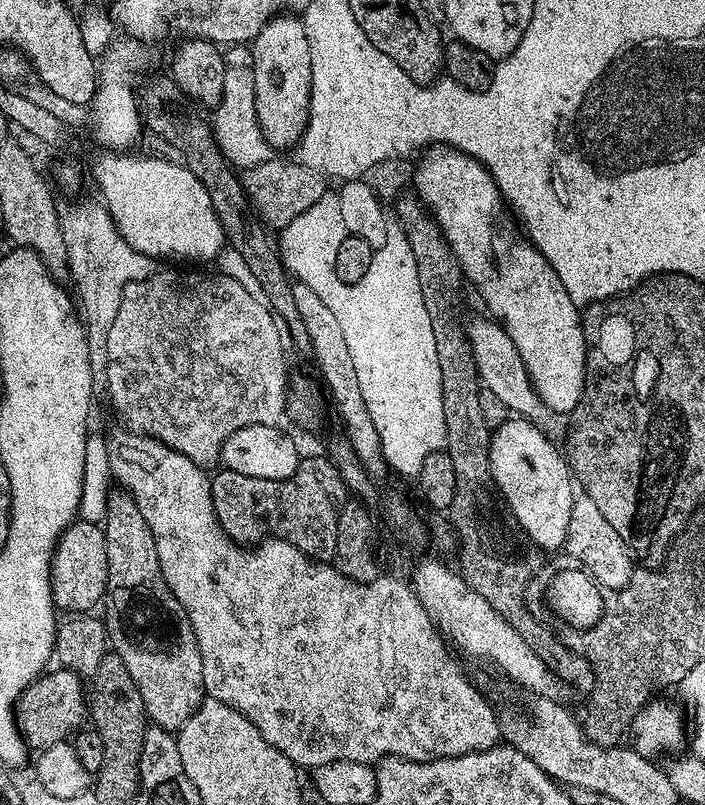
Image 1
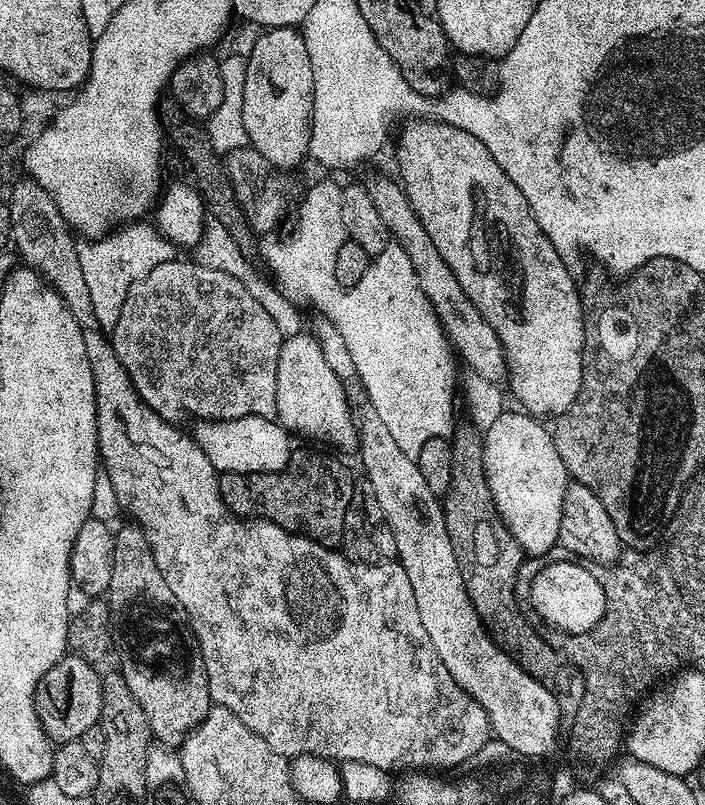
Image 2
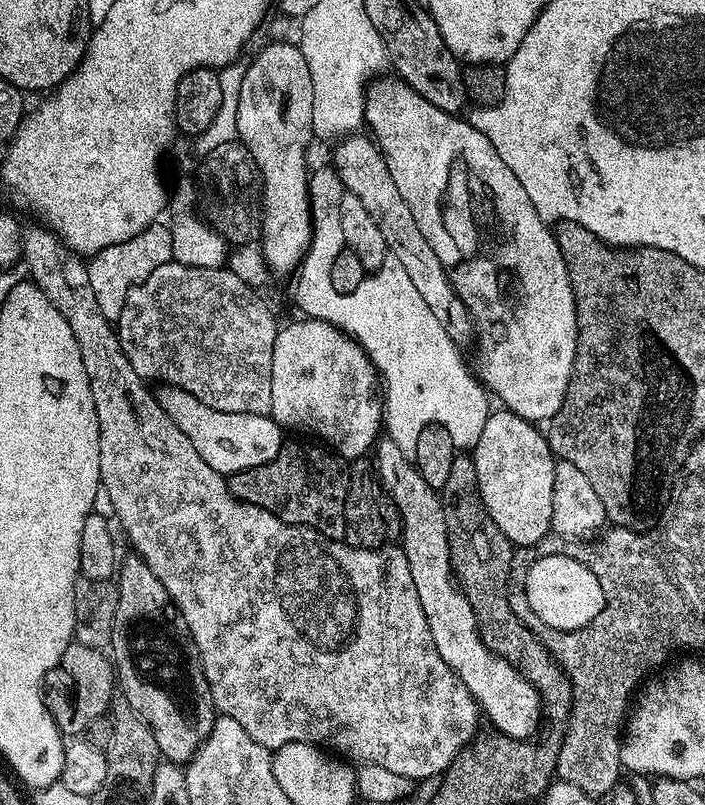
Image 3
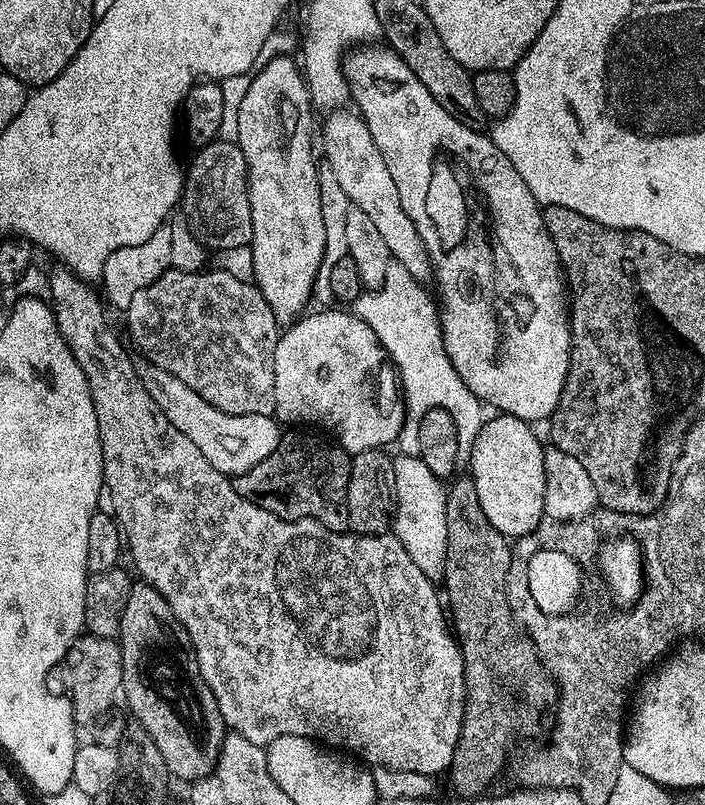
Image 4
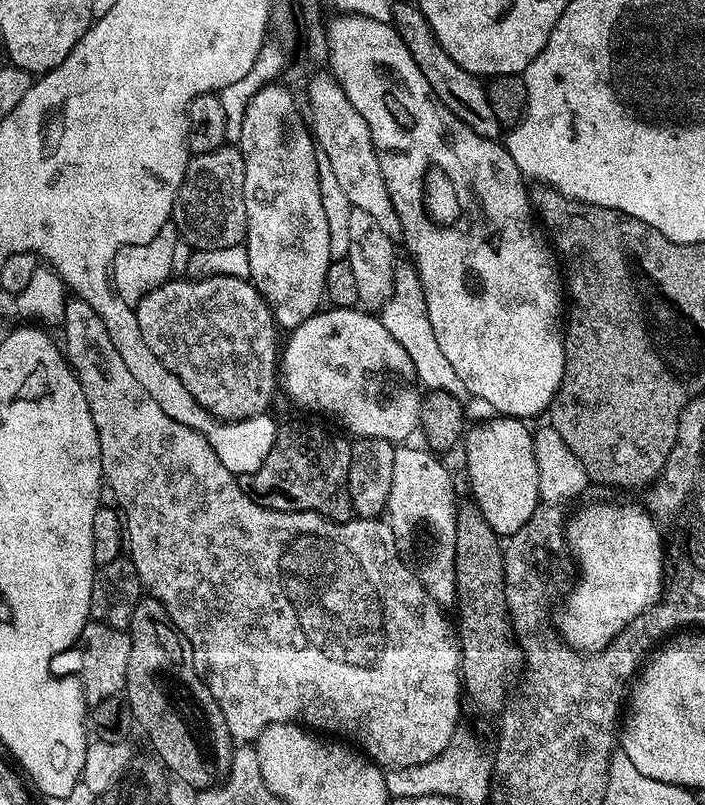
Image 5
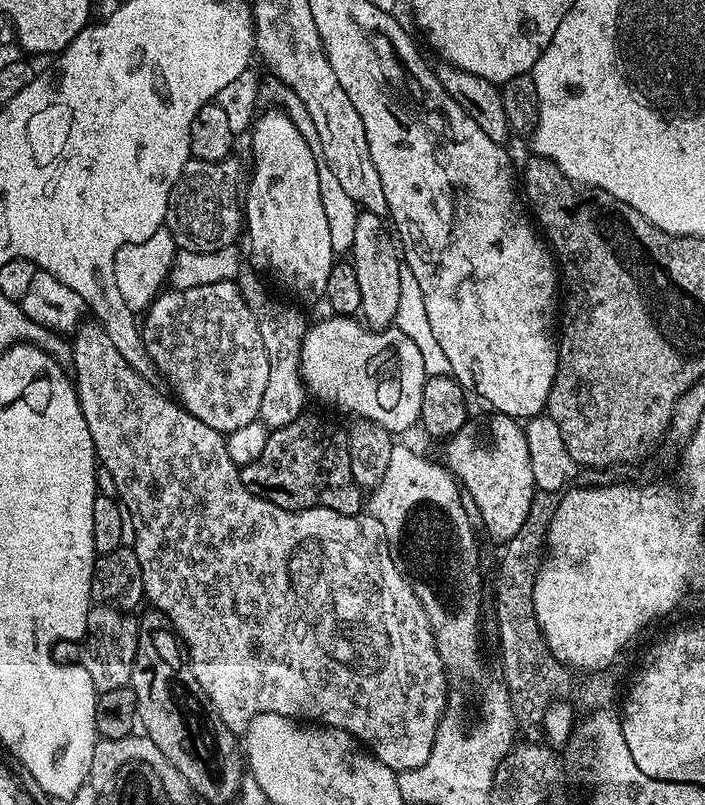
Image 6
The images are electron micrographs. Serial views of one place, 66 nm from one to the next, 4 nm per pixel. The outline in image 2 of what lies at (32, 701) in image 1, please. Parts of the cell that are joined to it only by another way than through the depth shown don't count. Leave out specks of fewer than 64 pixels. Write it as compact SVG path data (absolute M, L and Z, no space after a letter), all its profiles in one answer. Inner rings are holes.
M66 654L54 667L46 670L46 674L38 682L36 697L34 697L36 716L40 719L40 725L48 739L57 745L71 740L80 740L91 728L93 731L99 725L102 710L102 686L100 685L102 676L99 671L96 673L96 668L97 665L93 661L84 660L75 654Z

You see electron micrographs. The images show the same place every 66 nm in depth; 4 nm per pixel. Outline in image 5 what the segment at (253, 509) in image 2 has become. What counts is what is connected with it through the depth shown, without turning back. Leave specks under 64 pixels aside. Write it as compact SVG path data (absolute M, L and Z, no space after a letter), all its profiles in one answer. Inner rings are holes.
M288 424L285 428L283 425L283 427L281 427L276 433L274 446L270 446L270 454L266 454L266 462L262 462L262 466L259 470L253 472L251 476L239 477L240 487L247 491L248 495L252 497L254 502L258 502L270 510L278 510L279 512L316 512L319 516L326 517L327 520L333 520L339 524L345 524L346 521L353 519L354 516L350 494L347 490L347 471L350 467L352 445L343 435L340 436L335 436L334 433L327 432L326 429L319 428L316 424Z

